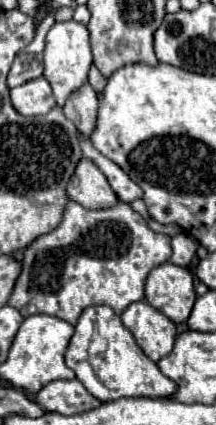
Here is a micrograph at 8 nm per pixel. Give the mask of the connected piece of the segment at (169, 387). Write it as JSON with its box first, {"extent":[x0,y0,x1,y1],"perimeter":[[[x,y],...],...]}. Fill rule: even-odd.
{"extent":[66,306,178,402],"perimeter":[[[90,306],[80,314],[74,336],[70,338],[70,346],[66,350],[66,366],[76,372],[76,378],[100,402],[112,402],[112,400],[130,398],[130,396],[168,398],[178,388],[170,378],[166,378],[160,372],[156,362],[152,362],[140,350],[132,332],[122,324],[120,316],[114,314],[114,310],[110,306]],[[94,330],[100,332],[100,336],[106,338],[106,342],[108,342],[106,352],[98,354],[98,356],[88,354],[88,342],[90,342]]]}

